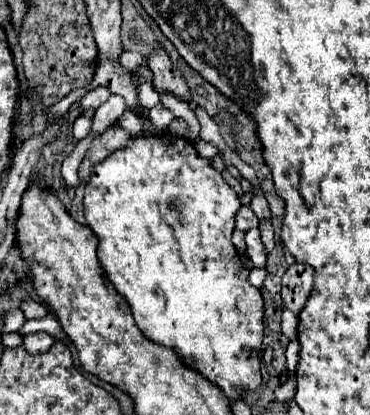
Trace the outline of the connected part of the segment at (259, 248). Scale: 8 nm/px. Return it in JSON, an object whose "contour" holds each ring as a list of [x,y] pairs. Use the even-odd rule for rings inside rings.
{"contour":[[[259,229],[247,231],[245,241],[247,241],[247,255],[249,255],[249,259],[253,261],[253,265],[255,265],[255,267],[265,267],[267,263],[267,251],[265,251],[265,247],[263,247]]]}

